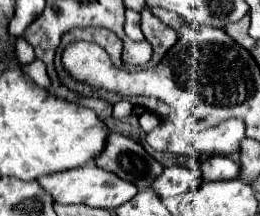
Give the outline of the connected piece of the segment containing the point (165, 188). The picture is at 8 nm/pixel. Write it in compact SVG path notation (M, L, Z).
M167 167L161 177L157 177L157 183L153 183L153 189L161 197L173 197L187 191L193 191L201 185L201 177L197 177L187 167Z

